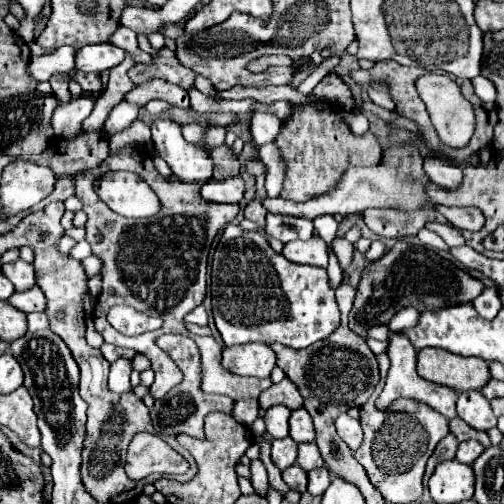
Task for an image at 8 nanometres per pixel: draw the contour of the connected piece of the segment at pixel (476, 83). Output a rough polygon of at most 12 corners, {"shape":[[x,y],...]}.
{"shape":[[487,78],[471,80],[483,102],[495,102],[497,92]]}

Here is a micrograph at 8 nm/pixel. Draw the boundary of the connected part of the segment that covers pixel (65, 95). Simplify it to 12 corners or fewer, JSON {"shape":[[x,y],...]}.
{"shape":[[64,74],[51,76],[53,94],[61,102],[71,102],[69,78]]}

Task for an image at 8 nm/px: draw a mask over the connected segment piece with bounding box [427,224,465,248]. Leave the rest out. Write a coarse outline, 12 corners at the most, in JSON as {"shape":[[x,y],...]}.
{"shape":[[427,224],[451,248],[465,246],[461,232],[449,224]]}

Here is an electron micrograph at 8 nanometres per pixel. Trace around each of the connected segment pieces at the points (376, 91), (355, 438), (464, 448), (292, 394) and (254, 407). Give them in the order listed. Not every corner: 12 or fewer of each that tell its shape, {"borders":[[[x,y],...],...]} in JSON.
{"borders":[[[383,84],[369,88],[369,98],[385,110],[395,110]],[[347,414],[335,420],[339,436],[351,450],[361,446],[359,420]],[[477,440],[461,442],[457,460],[473,464],[485,448]],[[289,378],[261,392],[265,410],[285,404],[297,410],[303,406],[297,386]],[[257,400],[235,402],[233,418],[253,426],[259,410]]]}

